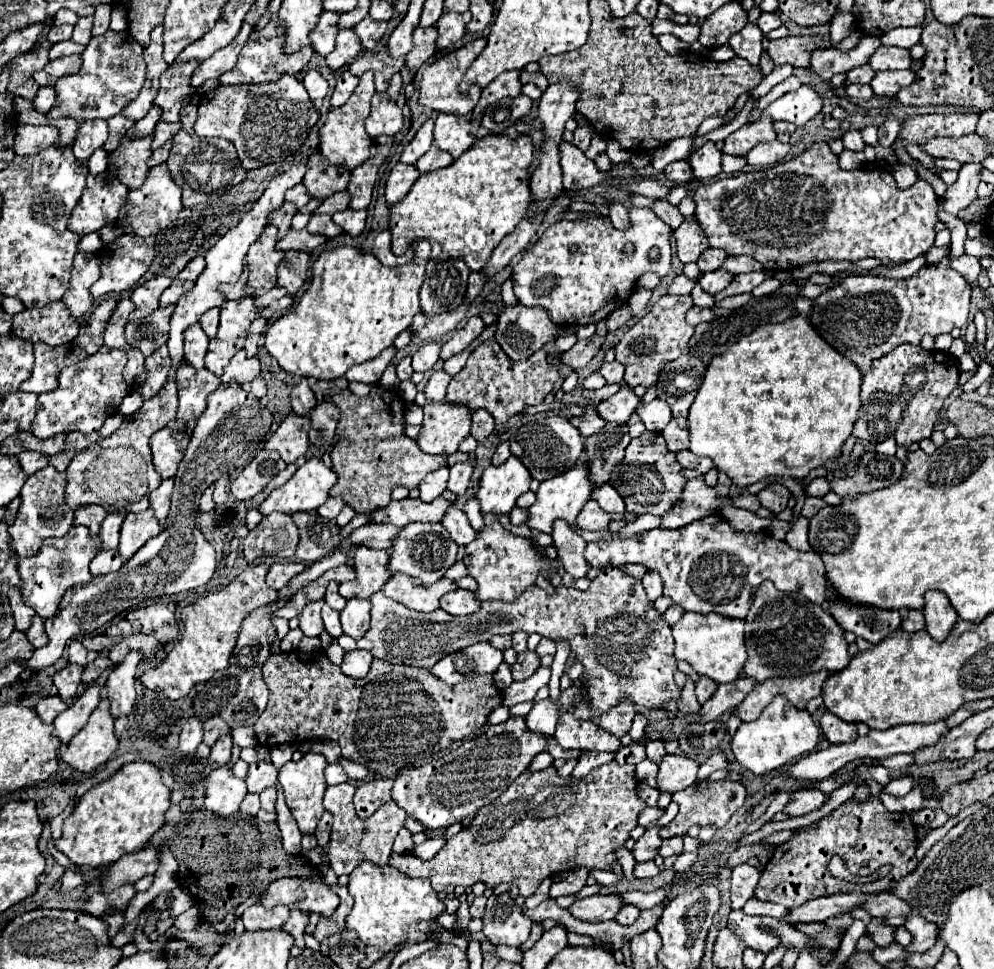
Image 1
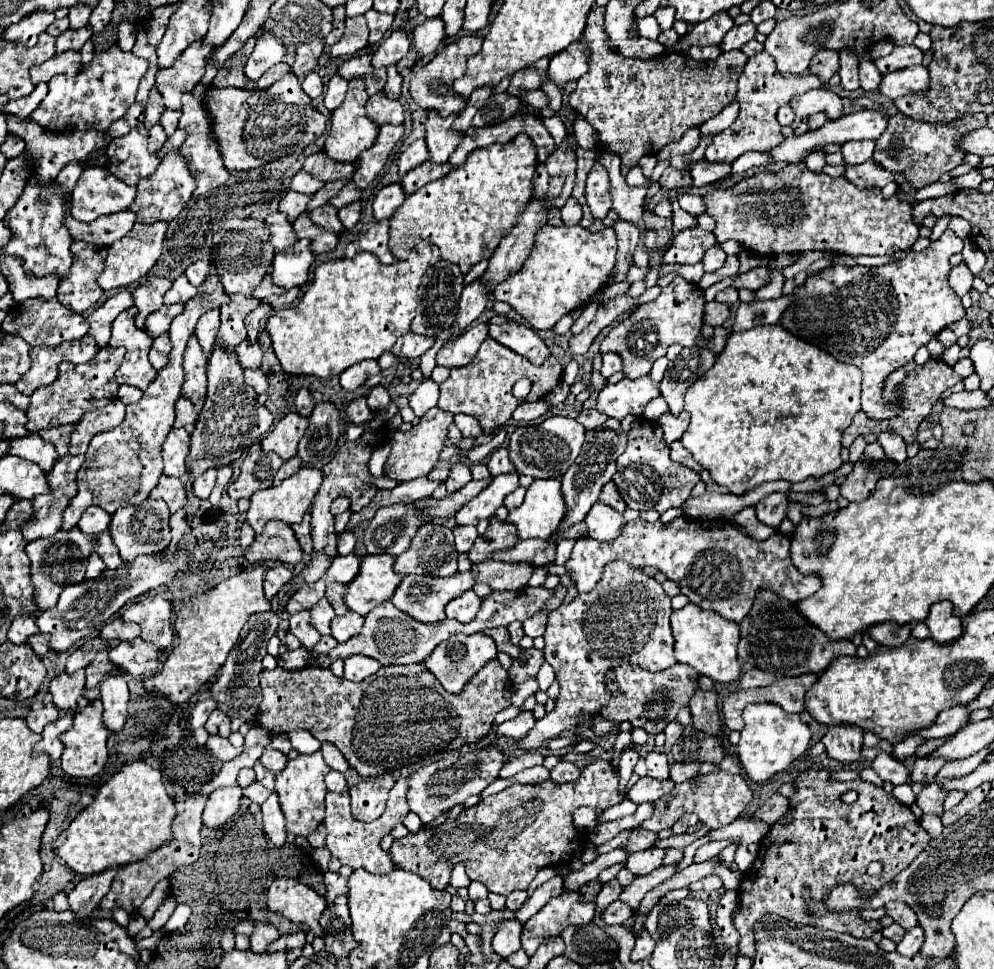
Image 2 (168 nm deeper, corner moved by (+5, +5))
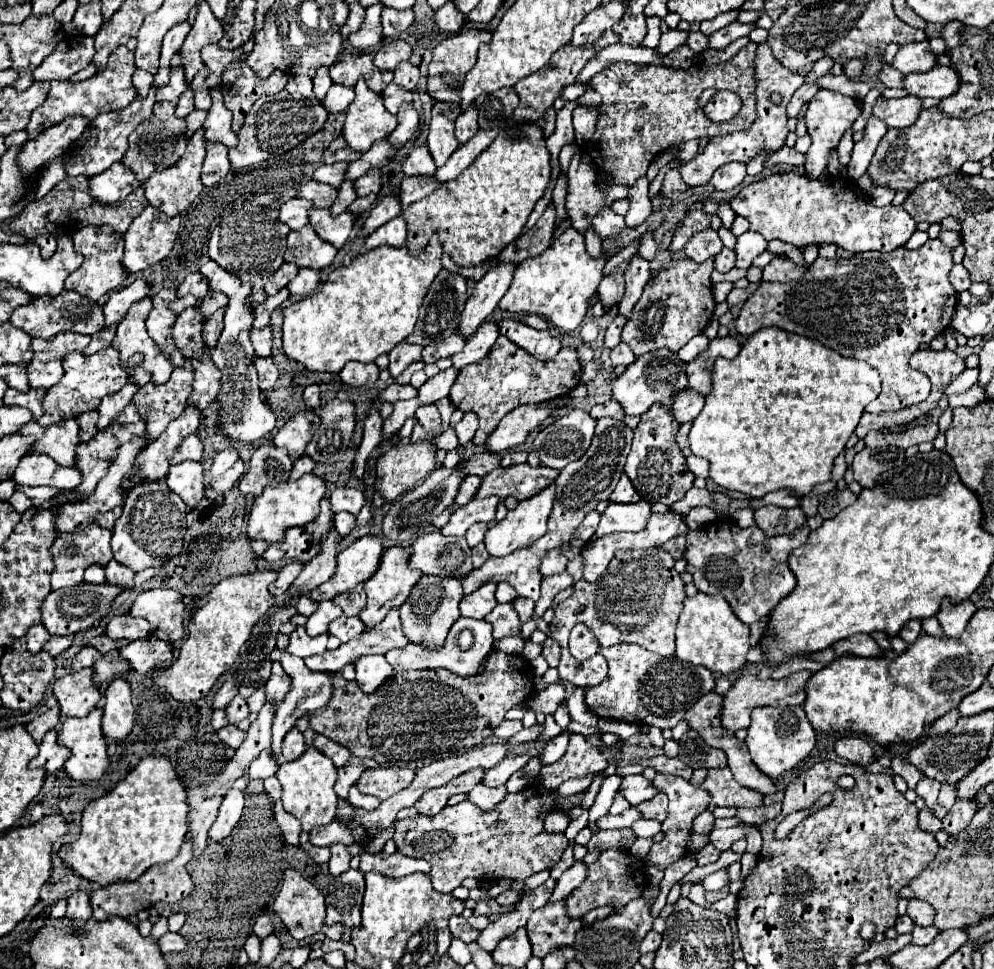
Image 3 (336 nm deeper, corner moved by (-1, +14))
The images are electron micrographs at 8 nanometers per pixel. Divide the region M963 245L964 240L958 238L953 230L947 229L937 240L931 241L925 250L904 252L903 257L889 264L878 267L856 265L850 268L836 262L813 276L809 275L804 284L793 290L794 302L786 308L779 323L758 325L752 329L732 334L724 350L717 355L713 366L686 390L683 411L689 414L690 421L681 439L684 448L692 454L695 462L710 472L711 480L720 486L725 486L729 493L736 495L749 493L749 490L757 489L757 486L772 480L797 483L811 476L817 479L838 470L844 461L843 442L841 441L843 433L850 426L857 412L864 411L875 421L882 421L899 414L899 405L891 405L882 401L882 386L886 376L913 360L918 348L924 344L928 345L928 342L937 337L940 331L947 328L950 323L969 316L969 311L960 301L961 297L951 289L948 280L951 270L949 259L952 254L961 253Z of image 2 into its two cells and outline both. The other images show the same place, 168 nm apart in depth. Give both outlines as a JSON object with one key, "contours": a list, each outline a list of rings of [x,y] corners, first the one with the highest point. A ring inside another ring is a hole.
{"contours":[[[[947,229],[937,240],[921,251],[904,252],[903,257],[878,267],[844,266],[833,263],[821,272],[809,275],[801,286],[793,290],[794,302],[786,308],[780,325],[789,330],[794,337],[809,342],[810,345],[825,350],[839,362],[853,364],[862,372],[861,411],[875,421],[882,421],[899,414],[899,405],[882,401],[882,386],[886,376],[913,360],[918,348],[940,334],[941,330],[969,316],[962,305],[961,297],[951,289],[948,277],[951,270],[949,262],[952,254],[961,253],[964,240],[958,238],[953,230]]],[[[780,323],[758,325],[746,331],[735,332],[728,338],[724,350],[717,355],[713,366],[701,378],[693,382],[692,386],[685,392],[683,411],[689,414],[690,421],[688,429],[682,436],[681,443],[692,454],[694,461],[710,472],[711,480],[728,488],[731,494],[749,493],[749,490],[757,489],[757,486],[772,480],[786,480],[789,483],[797,483],[811,476],[817,479],[838,470],[842,466],[844,461],[843,442],[841,441],[843,433],[852,423],[856,413],[861,412],[861,381],[862,372],[856,366],[839,362],[825,350],[818,349],[818,347],[810,345],[809,342],[794,337],[794,334],[783,328]]]]}

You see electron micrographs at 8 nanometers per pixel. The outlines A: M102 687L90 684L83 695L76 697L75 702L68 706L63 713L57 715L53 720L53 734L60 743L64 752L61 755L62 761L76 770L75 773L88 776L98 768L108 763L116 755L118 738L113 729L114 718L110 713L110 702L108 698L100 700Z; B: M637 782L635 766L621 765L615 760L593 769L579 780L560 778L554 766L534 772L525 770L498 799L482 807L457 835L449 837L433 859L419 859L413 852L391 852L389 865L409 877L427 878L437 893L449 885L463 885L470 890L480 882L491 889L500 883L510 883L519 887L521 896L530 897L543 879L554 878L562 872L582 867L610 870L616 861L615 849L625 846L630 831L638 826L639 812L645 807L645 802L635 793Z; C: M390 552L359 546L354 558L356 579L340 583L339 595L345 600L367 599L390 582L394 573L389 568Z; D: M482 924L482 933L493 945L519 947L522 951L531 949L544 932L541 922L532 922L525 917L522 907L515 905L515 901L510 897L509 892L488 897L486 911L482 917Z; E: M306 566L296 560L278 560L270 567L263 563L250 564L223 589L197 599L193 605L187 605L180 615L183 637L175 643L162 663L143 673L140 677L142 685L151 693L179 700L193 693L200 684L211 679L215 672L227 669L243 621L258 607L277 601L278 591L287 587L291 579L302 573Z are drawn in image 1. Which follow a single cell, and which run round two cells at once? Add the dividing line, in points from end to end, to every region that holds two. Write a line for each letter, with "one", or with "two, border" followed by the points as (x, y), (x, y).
A: two, border (100, 700), (88, 716), (86, 723), (64, 747)
B: one
C: one
D: two, border (533, 922), (526, 941), (520, 947)
E: two, border (270, 567), (265, 575), (265, 582), (271, 589), (277, 592)

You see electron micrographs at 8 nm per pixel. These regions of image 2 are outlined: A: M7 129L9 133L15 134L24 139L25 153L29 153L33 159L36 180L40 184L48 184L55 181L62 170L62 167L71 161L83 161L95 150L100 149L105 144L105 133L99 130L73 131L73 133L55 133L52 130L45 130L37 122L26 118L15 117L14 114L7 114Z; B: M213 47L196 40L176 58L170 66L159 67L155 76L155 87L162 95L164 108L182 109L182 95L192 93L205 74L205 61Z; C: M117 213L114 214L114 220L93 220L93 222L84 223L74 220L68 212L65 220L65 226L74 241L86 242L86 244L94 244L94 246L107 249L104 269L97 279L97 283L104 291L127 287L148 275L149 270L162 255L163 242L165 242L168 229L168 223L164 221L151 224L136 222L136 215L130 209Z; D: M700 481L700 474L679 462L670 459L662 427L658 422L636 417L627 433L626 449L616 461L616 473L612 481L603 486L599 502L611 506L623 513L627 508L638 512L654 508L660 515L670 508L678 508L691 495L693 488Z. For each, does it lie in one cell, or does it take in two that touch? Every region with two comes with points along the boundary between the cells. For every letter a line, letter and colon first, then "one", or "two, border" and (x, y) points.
A: one
B: one
C: two, border (135, 221), (129, 230), (106, 248)
D: two, border (613, 480), (619, 496), (627, 507)

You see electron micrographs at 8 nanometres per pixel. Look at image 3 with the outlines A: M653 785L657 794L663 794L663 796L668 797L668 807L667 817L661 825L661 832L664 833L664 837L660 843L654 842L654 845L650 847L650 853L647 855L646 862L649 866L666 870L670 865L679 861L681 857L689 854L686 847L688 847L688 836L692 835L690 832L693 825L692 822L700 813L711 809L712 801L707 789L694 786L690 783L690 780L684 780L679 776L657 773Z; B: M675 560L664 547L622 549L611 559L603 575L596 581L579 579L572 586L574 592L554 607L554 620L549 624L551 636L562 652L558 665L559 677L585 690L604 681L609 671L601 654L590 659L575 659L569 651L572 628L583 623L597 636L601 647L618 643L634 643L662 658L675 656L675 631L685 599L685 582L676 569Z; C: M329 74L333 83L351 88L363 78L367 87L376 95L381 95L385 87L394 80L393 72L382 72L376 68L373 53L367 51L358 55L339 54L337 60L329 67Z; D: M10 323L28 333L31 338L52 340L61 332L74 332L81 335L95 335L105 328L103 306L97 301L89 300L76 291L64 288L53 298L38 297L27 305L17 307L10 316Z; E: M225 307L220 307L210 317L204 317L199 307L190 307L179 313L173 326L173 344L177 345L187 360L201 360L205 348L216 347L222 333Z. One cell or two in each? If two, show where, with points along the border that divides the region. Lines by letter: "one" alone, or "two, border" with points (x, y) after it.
A: one
B: one
C: one
D: one
E: two, border (206, 317), (201, 330), (201, 337), (206, 346)

